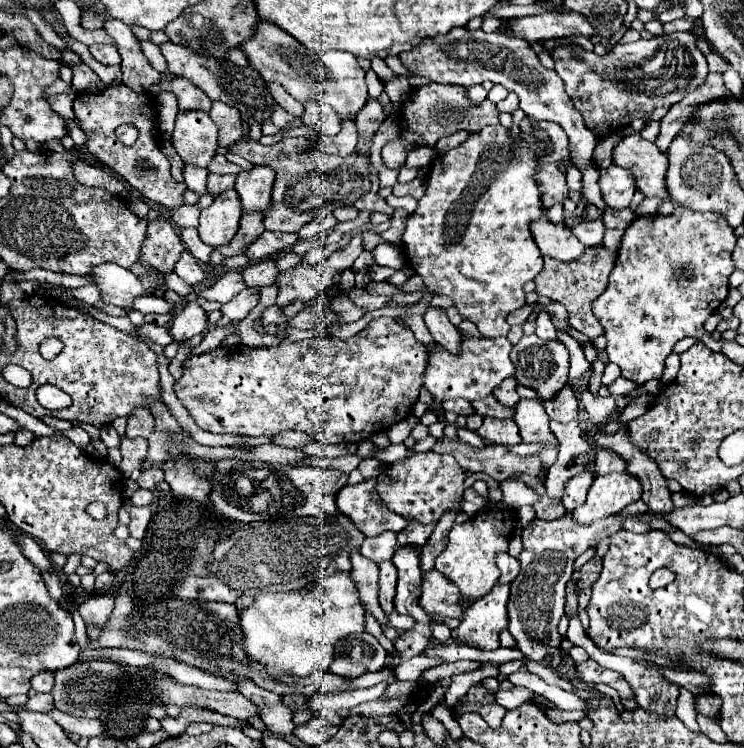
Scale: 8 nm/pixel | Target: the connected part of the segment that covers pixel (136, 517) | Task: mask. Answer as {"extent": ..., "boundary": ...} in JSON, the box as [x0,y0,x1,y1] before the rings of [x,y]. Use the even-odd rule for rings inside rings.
{"extent":[129,506,151,540],"boundary":[[[131,506],[129,514],[131,514],[129,532],[131,532],[133,538],[141,540],[141,538],[145,536],[147,524],[149,524],[149,520],[151,520],[151,510],[149,510],[149,506]]]}

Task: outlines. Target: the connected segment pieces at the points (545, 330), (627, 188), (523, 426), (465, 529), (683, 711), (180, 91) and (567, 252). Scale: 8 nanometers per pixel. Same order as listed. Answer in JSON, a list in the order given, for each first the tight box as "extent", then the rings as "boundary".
[{"extent":[537,312,559,340],"boundary":[[[539,312],[539,318],[537,318],[537,332],[541,340],[559,340],[557,338],[557,330],[553,328],[551,324],[551,318],[547,312]]]},{"extent":[599,164,637,208],"boundary":[[[611,164],[609,168],[601,170],[599,186],[603,192],[603,198],[609,208],[627,208],[637,186],[633,184],[633,174],[625,172],[625,168]]]},{"extent":[513,398,557,468],"boundary":[[[521,398],[515,406],[513,420],[519,426],[523,442],[541,442],[549,446],[539,452],[543,464],[549,468],[557,460],[557,440],[549,432],[549,416],[543,404],[537,398]]]},{"extent":[435,502,517,608],"boundary":[[[497,502],[497,504],[489,504],[485,508],[481,508],[475,516],[471,516],[467,522],[463,524],[453,524],[451,532],[449,532],[449,542],[447,548],[437,556],[435,560],[435,568],[449,578],[451,582],[455,582],[463,594],[461,604],[467,608],[473,600],[489,594],[493,590],[493,586],[497,584],[501,572],[497,568],[497,554],[507,552],[509,546],[509,536],[513,536],[515,530],[515,520],[517,520],[517,510]]]},{"extent":[676,686,699,732],"boundary":[[[679,686],[680,697],[678,698],[678,704],[676,709],[676,716],[694,732],[699,732],[699,725],[696,721],[697,712],[694,706],[694,696],[689,690],[685,690],[682,686]]]},{"extent":[150,77,211,112],"boundary":[[[175,77],[171,81],[160,81],[150,90],[155,94],[161,91],[175,92],[179,100],[179,110],[201,110],[201,112],[211,110],[211,100],[185,78]]]},{"extent":[529,216,585,262],"boundary":[[[547,216],[531,220],[529,230],[543,256],[569,262],[577,260],[585,252],[583,244],[571,234],[571,228],[565,224],[553,224]]]}]

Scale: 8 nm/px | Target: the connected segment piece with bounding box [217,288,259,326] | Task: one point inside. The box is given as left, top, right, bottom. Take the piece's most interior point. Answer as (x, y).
(244, 302)

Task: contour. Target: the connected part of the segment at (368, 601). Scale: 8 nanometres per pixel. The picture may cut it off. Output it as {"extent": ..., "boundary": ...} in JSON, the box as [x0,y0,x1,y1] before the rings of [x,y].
{"extent":[351,550,387,628],"boundary":[[[359,550],[351,552],[351,564],[353,564],[353,578],[357,582],[357,590],[359,590],[359,598],[363,608],[367,608],[373,616],[377,616],[379,624],[385,628],[387,624],[387,614],[381,610],[379,602],[377,602],[377,592],[379,592],[379,580],[377,580],[377,564],[371,562],[369,558],[361,556]]]}

